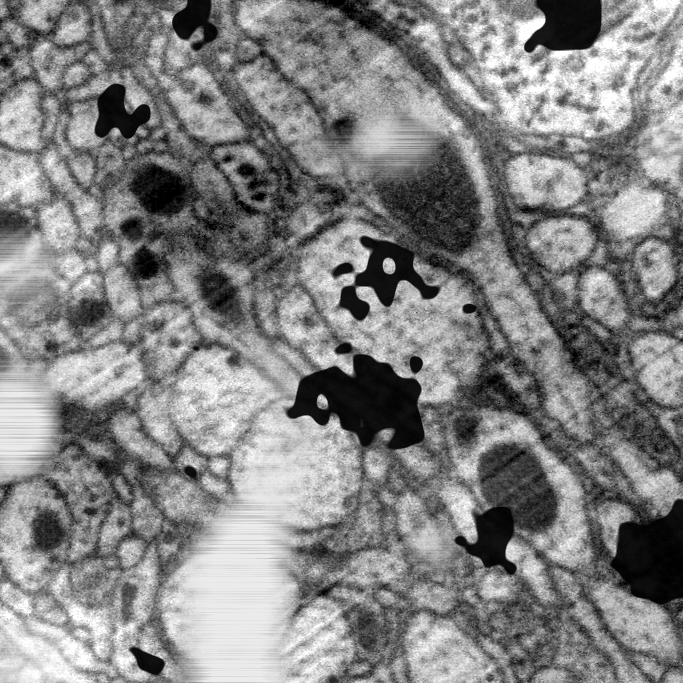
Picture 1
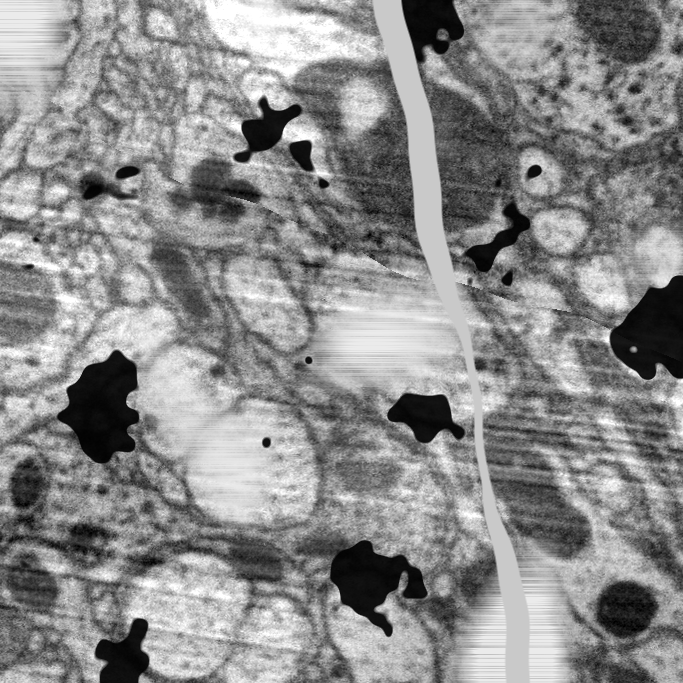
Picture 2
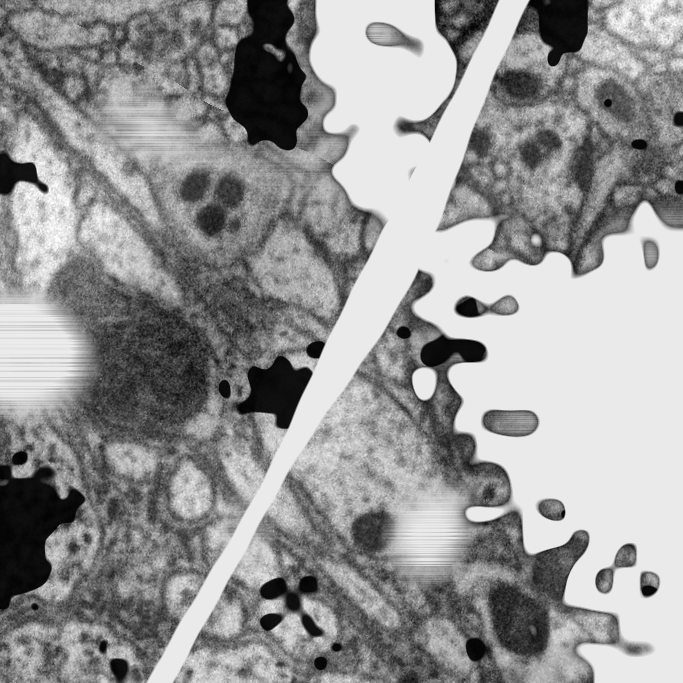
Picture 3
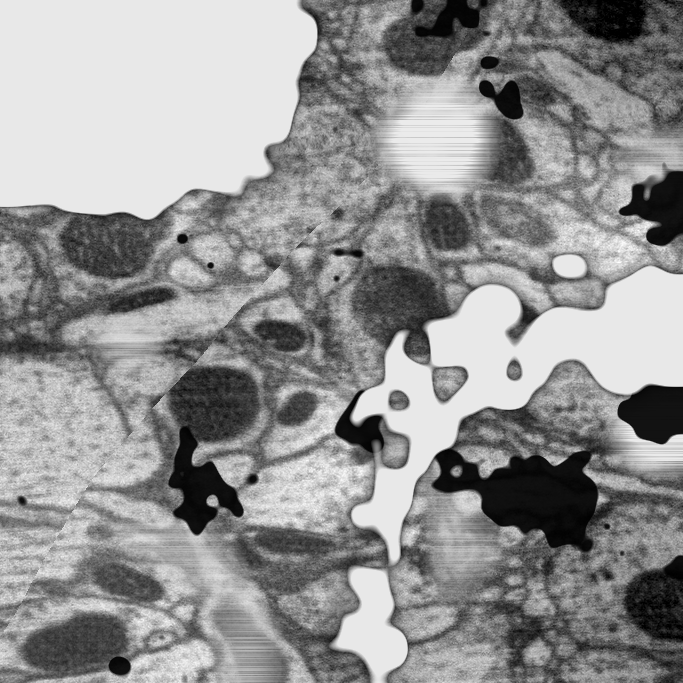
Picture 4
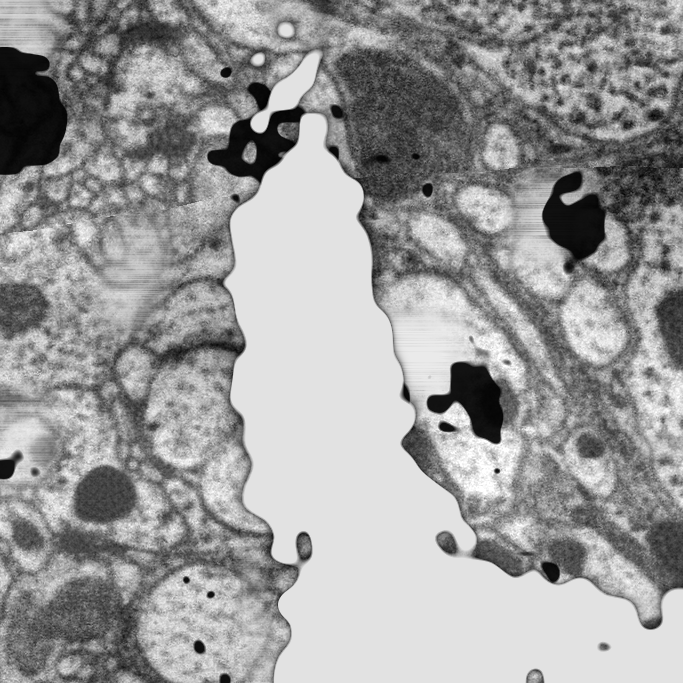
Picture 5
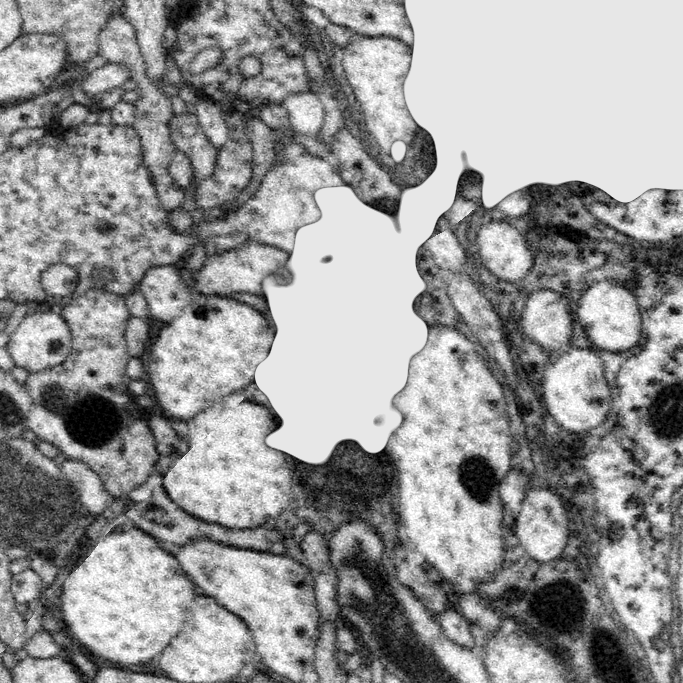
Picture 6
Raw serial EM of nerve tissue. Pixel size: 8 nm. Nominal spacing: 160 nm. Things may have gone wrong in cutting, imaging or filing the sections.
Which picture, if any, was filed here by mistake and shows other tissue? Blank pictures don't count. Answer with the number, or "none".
4

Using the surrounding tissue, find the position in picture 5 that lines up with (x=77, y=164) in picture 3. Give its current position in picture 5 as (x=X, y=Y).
(x=231, y=41)

